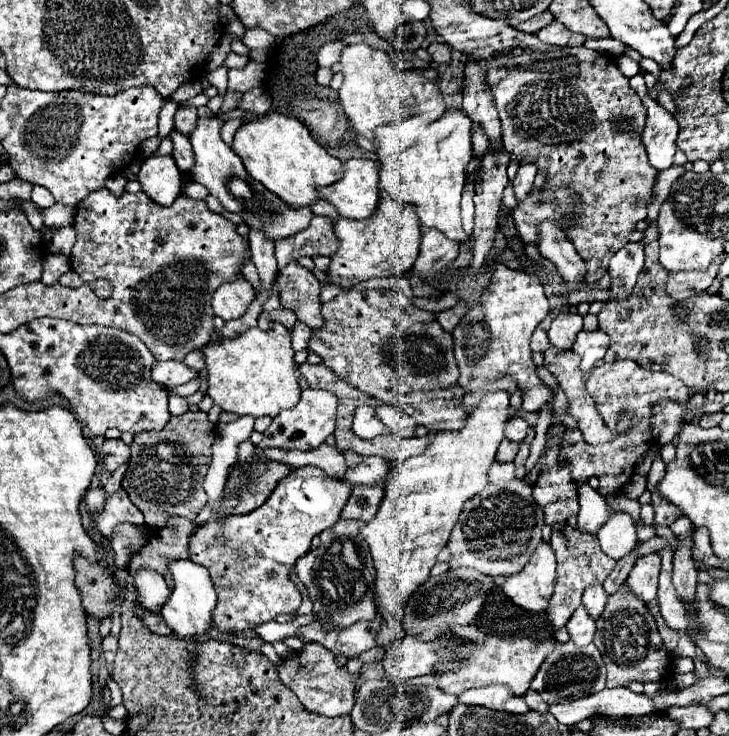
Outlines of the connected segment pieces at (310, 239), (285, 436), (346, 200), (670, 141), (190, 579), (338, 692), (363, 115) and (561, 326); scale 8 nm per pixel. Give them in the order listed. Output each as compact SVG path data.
M312 217L310 227L304 231L298 231L286 239L276 241L276 259L278 259L278 271L286 267L286 263L296 261L304 255L316 257L316 255L334 255L338 249L338 239L334 237L332 221L328 217Z
M304 389L302 399L298 401L296 407L282 411L278 417L272 419L272 425L264 431L262 441L256 445L256 455L260 455L266 449L282 449L282 451L318 449L326 441L326 437L330 437L336 429L336 403L338 403L338 397L330 391Z
M350 159L344 163L344 177L320 189L320 199L332 203L342 217L370 219L378 207L378 163L370 159Z
M641 72L630 78L629 83L648 109L642 141L646 145L650 165L658 171L664 171L672 167L672 161L674 161L678 121L674 119L674 115L670 115L664 107L660 107L654 99L648 97L647 86Z
M186 559L186 561L172 561L170 573L174 575L174 591L170 601L162 609L162 617L182 639L196 639L208 633L212 627L212 609L216 607L216 591L208 571Z
M308 643L304 645L302 651L296 651L290 657L280 659L278 673L280 673L282 683L288 689L292 689L296 697L300 699L300 703L312 713L338 717L338 715L348 715L354 707L354 691L356 691L356 681L360 679L360 675L348 673L346 665L340 667L336 663L334 653L324 649L318 643Z
M364 43L348 45L340 59L344 83L338 91L346 117L358 135L372 141L374 129L386 123L396 123L412 115L422 115L430 123L440 119L446 111L440 89L434 81L426 79L422 71L398 71L386 51L376 51Z
M560 313L550 329L548 329L548 337L550 343L558 349L570 349L576 335L582 331L582 315L578 313Z

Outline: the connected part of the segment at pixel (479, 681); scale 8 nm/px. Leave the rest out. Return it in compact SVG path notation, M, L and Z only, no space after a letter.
M488 637L482 645L458 641L458 643L452 643L452 647L448 643L444 649L438 651L444 663L438 667L436 679L440 683L440 689L452 695L462 695L466 689L486 687L496 683L508 685L514 691L514 695L526 695L534 675L538 673L538 667L542 665L542 661L552 649L554 649L554 637L544 641L532 641L528 637L522 637L522 639L520 637L510 637L510 639Z

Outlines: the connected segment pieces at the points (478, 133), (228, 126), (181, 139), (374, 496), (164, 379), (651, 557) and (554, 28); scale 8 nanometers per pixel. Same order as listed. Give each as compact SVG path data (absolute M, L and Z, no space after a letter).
M472 121L472 127L474 127L474 135L472 135L472 143L474 143L474 149L478 153L478 157L482 159L486 155L486 149L490 145L490 141L486 141L486 137L482 135L482 127L478 127L478 123Z
M231 119L222 126L221 137L227 145L232 145L234 134L241 124L241 119Z
M172 131L170 133L170 139L174 143L174 151L172 151L172 157L174 157L174 163L180 167L182 173L188 173L194 165L194 151L192 151L192 143L186 135L180 135L180 131Z
M382 483L354 487L354 491L352 491L352 495L342 511L342 519L358 519L364 523L370 521L378 511L382 495L384 495Z
M158 361L152 367L152 379L156 383L164 385L166 389L184 385L196 377L198 377L198 373L190 367L186 367L182 361Z
M648 553L642 555L634 569L630 571L626 585L632 587L632 591L644 601L652 601L656 597L658 589L658 575L660 575L660 555L658 553Z
M552 21L550 25L546 25L546 27L542 27L538 33L536 33L536 37L542 41L542 43L546 43L546 45L558 45L558 47L580 47L582 43L584 43L584 35L580 35L580 33L572 33L572 31L568 31L562 23L558 23L558 21Z

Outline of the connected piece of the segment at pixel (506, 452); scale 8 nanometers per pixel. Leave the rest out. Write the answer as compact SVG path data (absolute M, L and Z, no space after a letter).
M504 439L504 441L500 443L500 447L498 447L496 461L498 461L498 463L514 461L514 457L516 457L516 453L518 453L518 447L520 447L520 443L514 443L514 441L510 441L510 439Z

